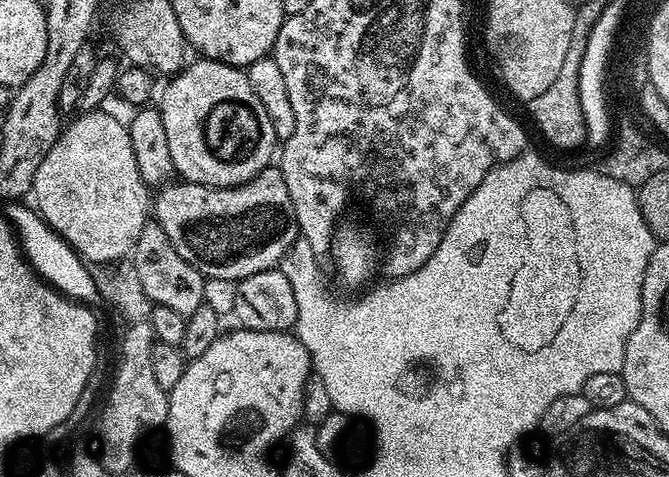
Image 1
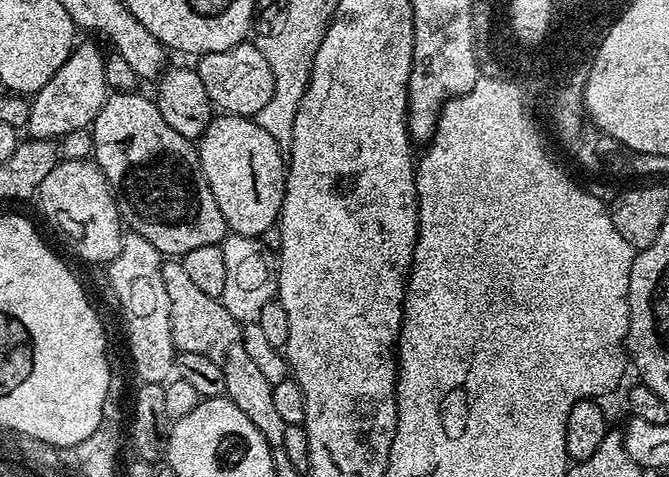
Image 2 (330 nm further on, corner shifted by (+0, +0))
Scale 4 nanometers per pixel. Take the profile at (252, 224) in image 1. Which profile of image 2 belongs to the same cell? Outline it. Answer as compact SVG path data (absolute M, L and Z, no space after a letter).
M136 90L113 91L90 125L92 156L108 179L121 221L168 258L179 258L198 246L220 244L229 235L230 229L226 218L222 218L222 210L218 210L218 202L214 202L214 194L200 168L197 145L182 138L178 130L166 126L155 99L148 97L147 100L139 94Z

